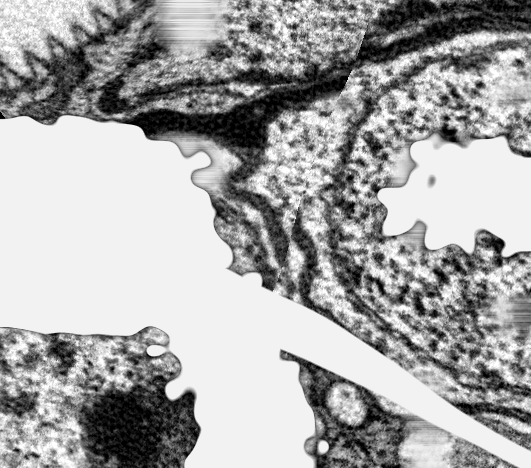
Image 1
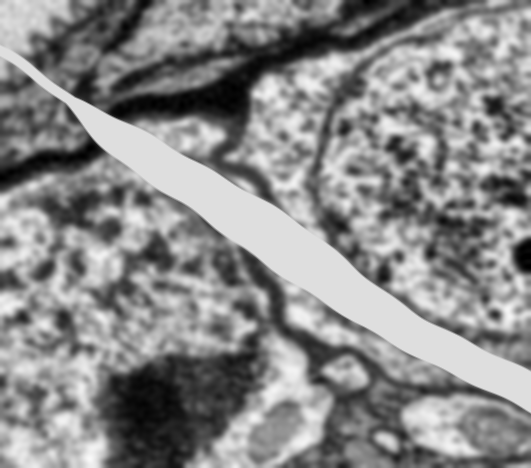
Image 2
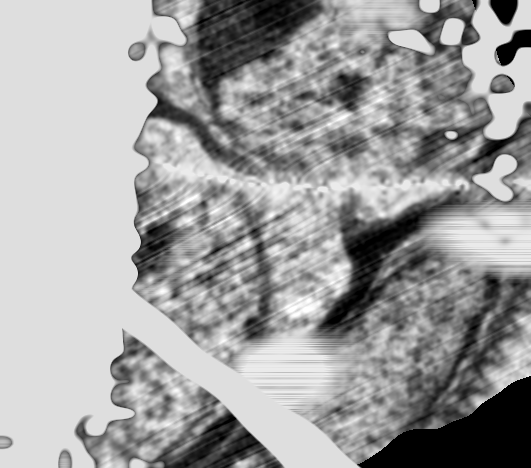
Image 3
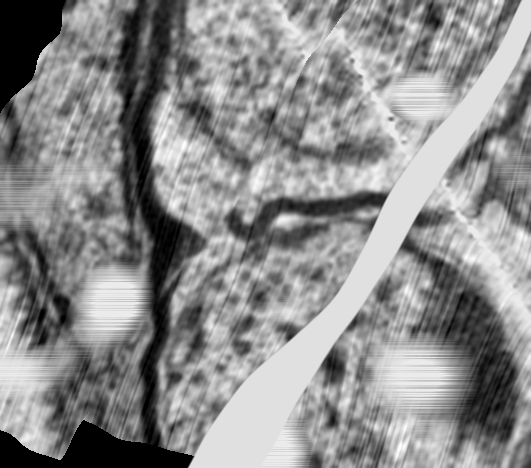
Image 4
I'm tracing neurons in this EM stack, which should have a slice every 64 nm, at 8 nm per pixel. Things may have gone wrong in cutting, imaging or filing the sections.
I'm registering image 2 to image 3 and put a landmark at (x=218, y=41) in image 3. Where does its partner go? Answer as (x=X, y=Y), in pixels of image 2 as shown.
(x=224, y=387)

